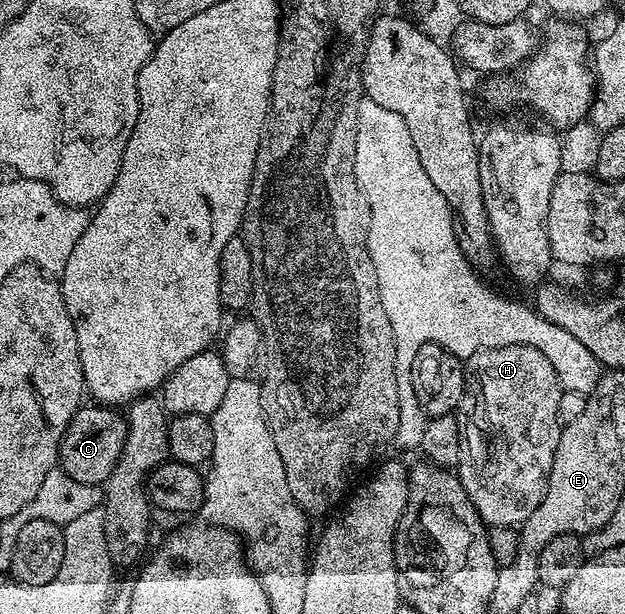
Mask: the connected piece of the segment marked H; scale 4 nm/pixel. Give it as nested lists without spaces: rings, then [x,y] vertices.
[[[503,346],[469,353],[463,363],[464,393],[468,415],[462,418],[462,457],[458,477],[472,507],[485,524],[519,527],[542,504],[548,477],[556,459],[558,400],[562,387],[554,366],[540,350],[529,346]]]

